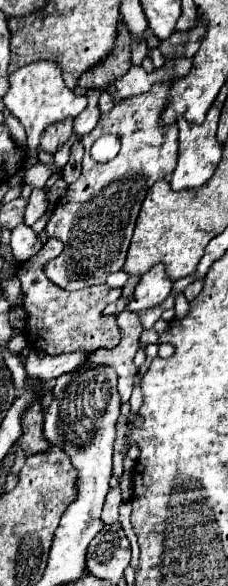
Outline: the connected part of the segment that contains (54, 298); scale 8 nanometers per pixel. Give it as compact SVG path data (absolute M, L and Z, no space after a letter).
M49 239L43 249L29 261L29 265L23 265L21 269L21 285L23 285L23 307L27 311L27 327L25 333L29 337L29 347L31 349L43 349L49 355L61 355L61 353L73 353L73 351L95 351L101 347L115 347L121 341L121 333L117 329L115 323L115 315L103 315L101 311L117 301L121 297L121 289L109 289L107 285L99 285L99 287L91 287L89 291L65 291L61 287L57 287L55 283L51 283L43 271L43 267L47 265L47 261L55 259L61 253L63 245L57 239Z

